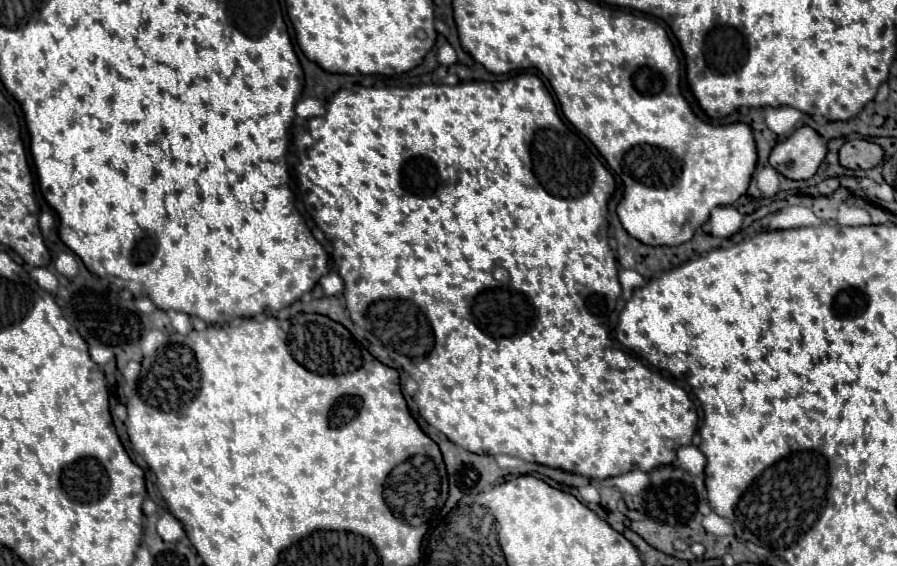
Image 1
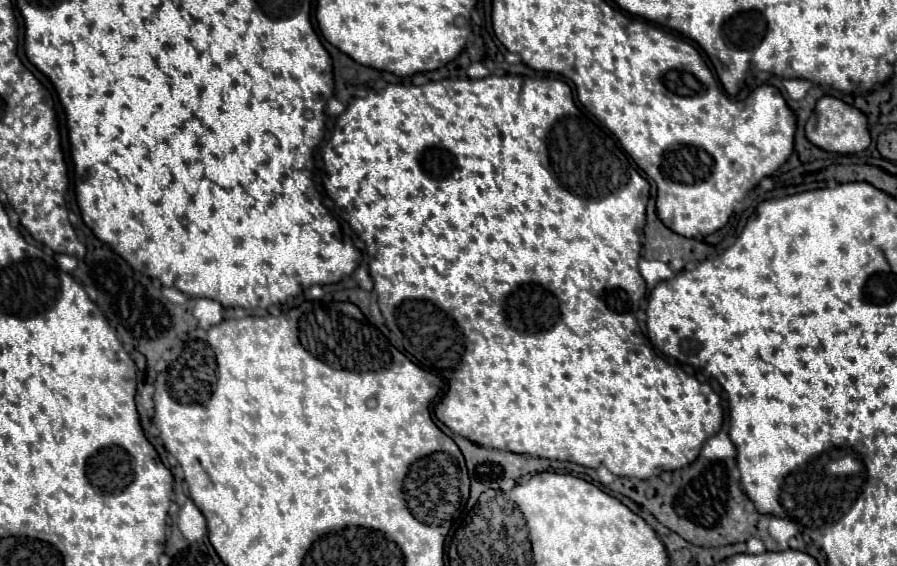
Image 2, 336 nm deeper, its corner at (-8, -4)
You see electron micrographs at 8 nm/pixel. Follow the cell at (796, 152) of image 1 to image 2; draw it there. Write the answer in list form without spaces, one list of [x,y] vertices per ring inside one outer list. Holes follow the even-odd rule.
[[[823,97],[817,101],[811,117],[805,123],[805,137],[809,143],[829,153],[859,153],[871,143],[865,115],[835,97]]]

